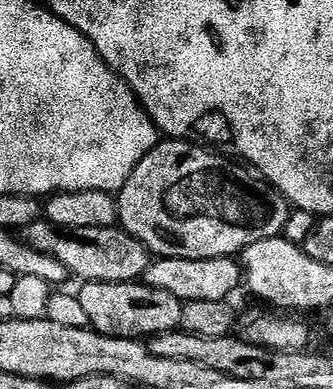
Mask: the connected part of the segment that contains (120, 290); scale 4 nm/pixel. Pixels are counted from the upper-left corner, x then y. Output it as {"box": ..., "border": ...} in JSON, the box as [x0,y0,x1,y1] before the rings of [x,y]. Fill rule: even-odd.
{"box":[76,281,183,340],"border":[[[145,281],[133,283],[87,283],[83,282],[76,294],[80,306],[88,313],[93,330],[108,337],[145,340],[180,328],[183,302],[172,297],[164,289],[152,289]]]}

